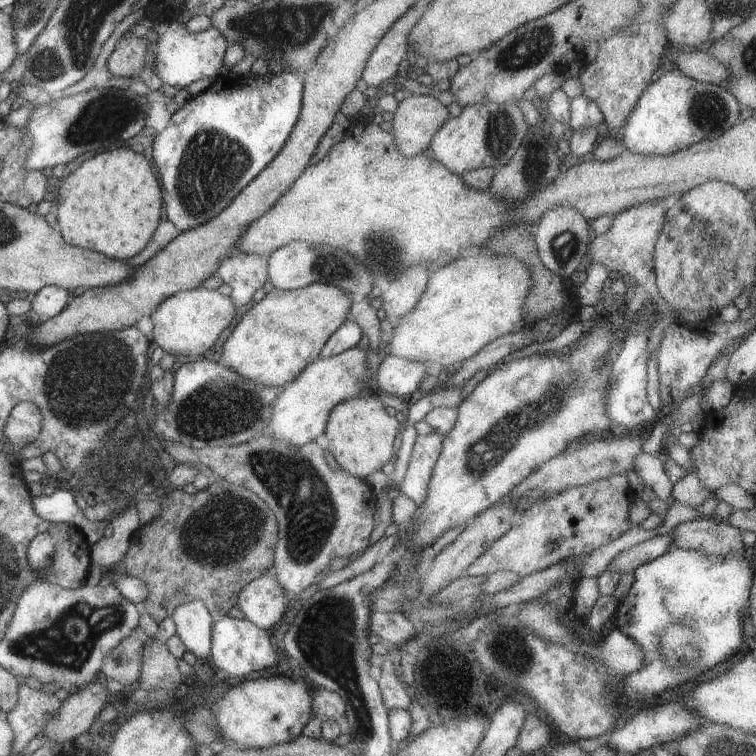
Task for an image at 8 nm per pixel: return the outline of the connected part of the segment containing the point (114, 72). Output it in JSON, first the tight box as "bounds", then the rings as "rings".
{"bounds":[106,31,148,76],"rings":[[[125,31],[106,60],[106,70],[111,76],[139,76],[144,66],[147,46],[148,40],[145,37],[137,37],[132,31]]]}

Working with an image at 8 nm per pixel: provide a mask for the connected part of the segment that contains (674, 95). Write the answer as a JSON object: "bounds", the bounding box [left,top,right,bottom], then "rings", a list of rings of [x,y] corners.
{"bounds":[619,67,740,155],"rings":[[[673,67],[645,87],[623,124],[619,141],[635,154],[670,155],[700,140],[715,140],[735,121],[737,124],[740,109],[739,102],[724,87],[693,80]]]}

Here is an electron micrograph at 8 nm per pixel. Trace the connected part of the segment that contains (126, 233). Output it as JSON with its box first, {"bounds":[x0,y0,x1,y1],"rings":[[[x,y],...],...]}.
{"bounds":[55,148,161,261],"rings":[[[129,148],[95,154],[62,178],[59,190],[55,190],[57,229],[71,246],[125,261],[147,246],[161,220],[160,190],[145,156]]]}

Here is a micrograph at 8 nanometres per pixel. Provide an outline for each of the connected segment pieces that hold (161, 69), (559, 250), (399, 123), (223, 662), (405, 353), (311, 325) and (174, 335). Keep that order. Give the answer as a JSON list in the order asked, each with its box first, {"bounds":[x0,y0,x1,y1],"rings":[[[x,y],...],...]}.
[{"bounds":[151,20,229,91],"rings":[[[173,20],[161,21],[161,24],[156,24],[151,29],[157,33],[159,39],[154,46],[155,72],[165,88],[171,91],[184,89],[200,78],[212,81],[221,76],[219,72],[223,66],[223,54],[229,44],[216,28],[209,26],[201,32],[187,32],[185,25]]]},{"bounds":[533,203,592,281],"rings":[[[565,203],[563,206],[547,210],[533,227],[533,240],[539,260],[549,272],[557,274],[563,280],[569,281],[570,276],[586,263],[592,232],[585,219],[577,210]]]},{"bounds":[387,94,449,157],"rings":[[[408,94],[387,117],[392,120],[397,152],[412,157],[430,146],[433,135],[449,118],[449,113],[433,96]]]},{"bounds":[210,615,277,676],"rings":[[[223,615],[212,623],[210,636],[211,664],[229,676],[245,676],[249,672],[263,670],[263,668],[277,664],[277,652],[271,646],[271,640],[267,634],[271,634],[271,632],[257,628],[247,619],[235,619]]]},{"bounds":[387,254,531,369],"rings":[[[479,254],[465,260],[455,260],[445,264],[443,268],[434,269],[430,273],[424,294],[417,300],[415,308],[409,314],[403,314],[392,329],[388,339],[387,354],[415,360],[415,362],[437,362],[442,367],[453,369],[463,360],[477,354],[483,346],[493,342],[496,338],[517,332],[523,327],[521,321],[521,308],[525,296],[531,292],[531,272],[521,262],[513,260],[511,256],[487,256]]]},{"bounds":[219,282,351,386],"rings":[[[325,282],[309,284],[292,291],[273,288],[241,315],[241,320],[222,346],[219,360],[224,364],[227,362],[227,366],[245,380],[259,382],[263,386],[286,386],[305,370],[307,364],[318,359],[329,336],[347,320],[351,304],[351,298],[341,288]]]},{"bounds":[150,286,235,356],"rings":[[[202,286],[193,290],[176,292],[165,298],[157,308],[150,314],[152,332],[150,339],[157,344],[164,352],[174,356],[199,356],[213,346],[217,336],[229,326],[235,318],[235,306],[230,297],[222,295],[217,289],[205,289]]]}]

